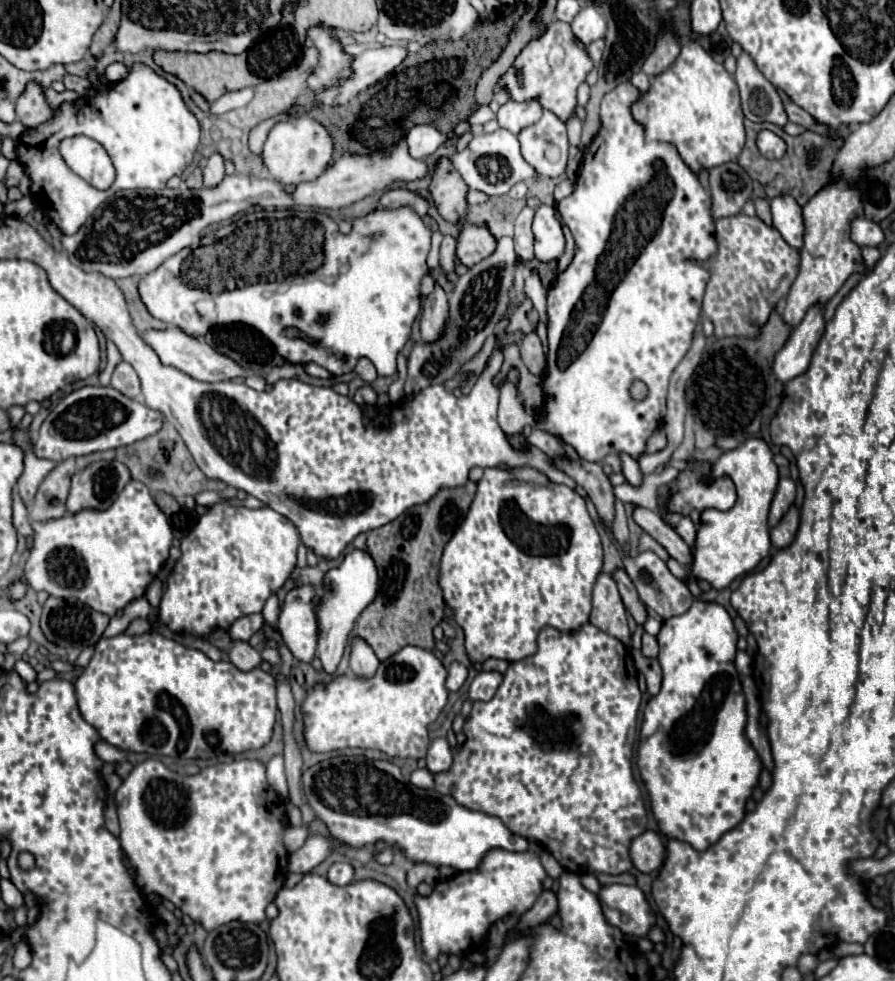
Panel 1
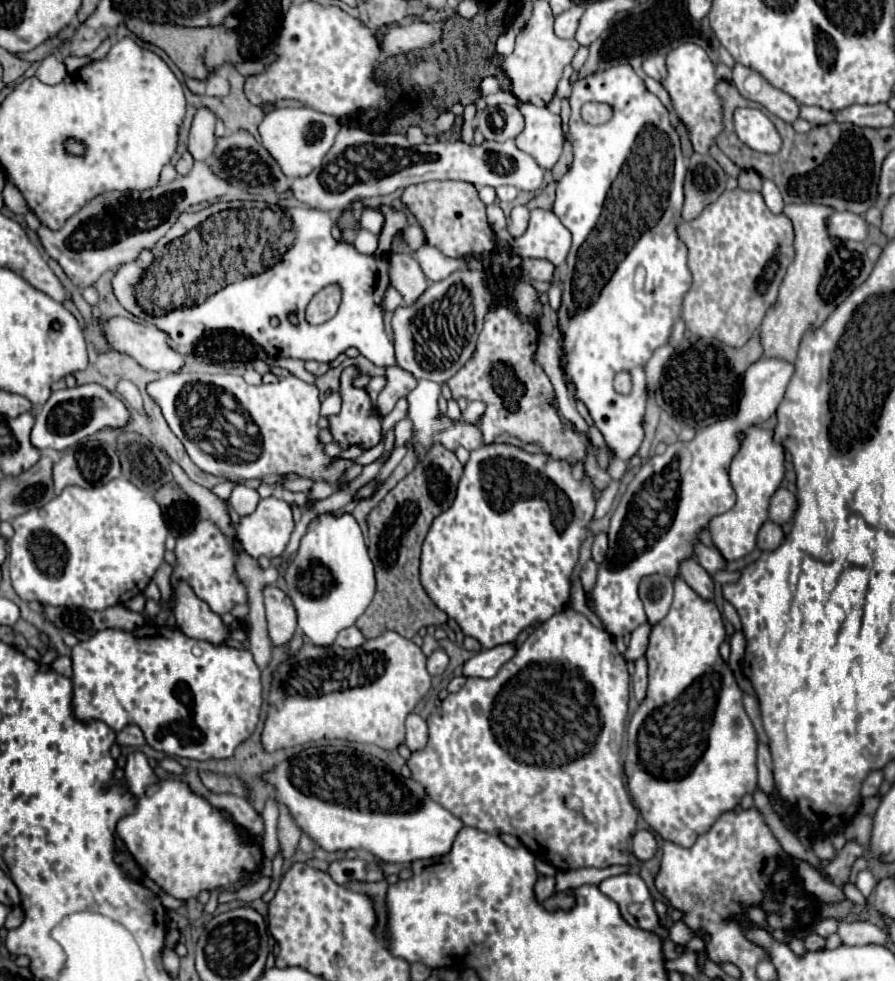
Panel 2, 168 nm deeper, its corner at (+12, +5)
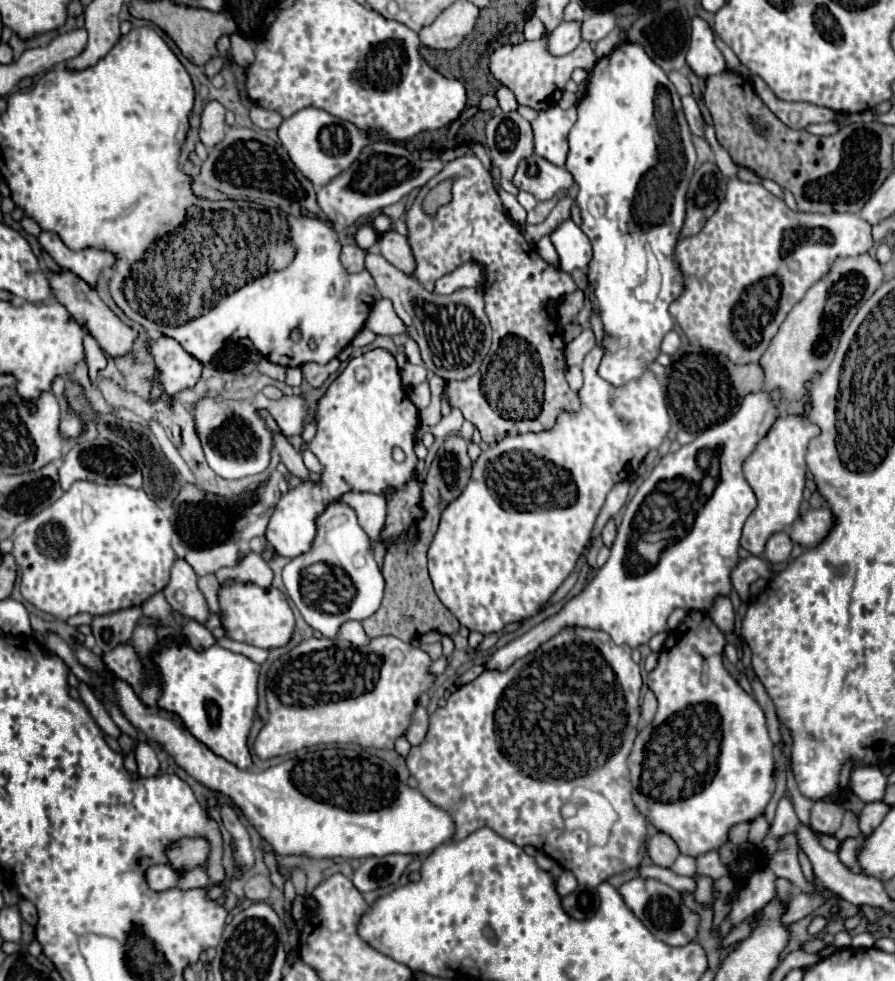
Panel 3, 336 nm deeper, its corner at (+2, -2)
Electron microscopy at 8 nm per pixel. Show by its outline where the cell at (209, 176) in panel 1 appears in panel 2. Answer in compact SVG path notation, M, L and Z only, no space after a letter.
M200 107L192 119L190 137L188 137L188 151L194 159L206 159L214 151L214 121L216 115L208 107Z

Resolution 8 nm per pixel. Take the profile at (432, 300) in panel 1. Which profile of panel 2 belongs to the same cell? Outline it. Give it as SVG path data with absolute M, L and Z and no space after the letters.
M390 253L390 285L398 289L406 305L412 305L428 287L428 281L412 253Z

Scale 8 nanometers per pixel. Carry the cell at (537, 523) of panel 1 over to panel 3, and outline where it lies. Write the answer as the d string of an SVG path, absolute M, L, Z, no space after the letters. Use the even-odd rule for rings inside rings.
M594 346L582 362L584 386L578 392L578 414L562 412L552 430L506 436L488 446L472 466L472 478L466 490L442 512L438 532L428 550L428 572L440 602L472 632L488 636L512 622L522 624L536 616L540 606L548 604L588 544L610 488L638 470L644 456L660 448L670 430L664 396L654 374L648 370L640 380L612 388L596 374L600 358L602 348ZM622 420L628 420L630 426L622 426Z

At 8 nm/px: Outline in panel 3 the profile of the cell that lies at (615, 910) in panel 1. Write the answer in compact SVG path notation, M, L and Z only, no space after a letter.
M634 878L634 880L630 880L630 882L624 882L624 884L618 888L618 892L620 892L620 896L624 898L626 906L636 914L636 918L642 920L642 924L644 924L658 940L662 940L664 944L668 944L668 946L684 946L684 944L688 944L688 942L692 942L692 940L696 938L698 916L692 914L692 912L684 906L680 894L678 894L674 888L670 888L670 886L666 886L666 884L658 882L658 880Z

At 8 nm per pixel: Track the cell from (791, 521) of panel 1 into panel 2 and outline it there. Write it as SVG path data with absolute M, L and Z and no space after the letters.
M766 521L762 525L762 529L758 531L758 549L762 549L762 551L774 551L782 543L782 539L784 539L782 529L776 523Z

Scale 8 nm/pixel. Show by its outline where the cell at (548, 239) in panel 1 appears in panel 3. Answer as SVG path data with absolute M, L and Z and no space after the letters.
M564 220L550 234L550 240L558 252L560 268L570 274L576 268L586 268L592 258L592 246L586 234L572 222Z

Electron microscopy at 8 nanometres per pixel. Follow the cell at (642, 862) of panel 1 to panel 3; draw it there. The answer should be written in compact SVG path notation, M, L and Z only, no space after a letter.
M658 832L656 836L652 836L648 840L648 856L652 858L654 864L658 864L662 868L670 868L678 854L680 854L678 846L676 846L676 842L668 834Z

